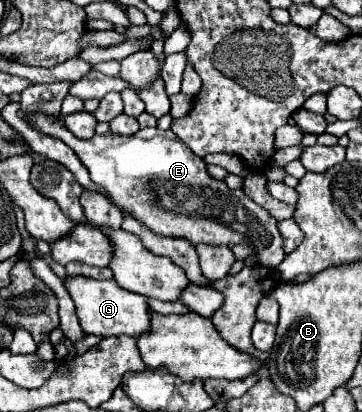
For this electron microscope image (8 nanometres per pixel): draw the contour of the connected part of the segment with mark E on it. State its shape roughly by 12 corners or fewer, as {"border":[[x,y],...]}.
{"border":[[172,130],[68,144],[120,210],[194,246],[278,268],[278,220],[212,178]]}

